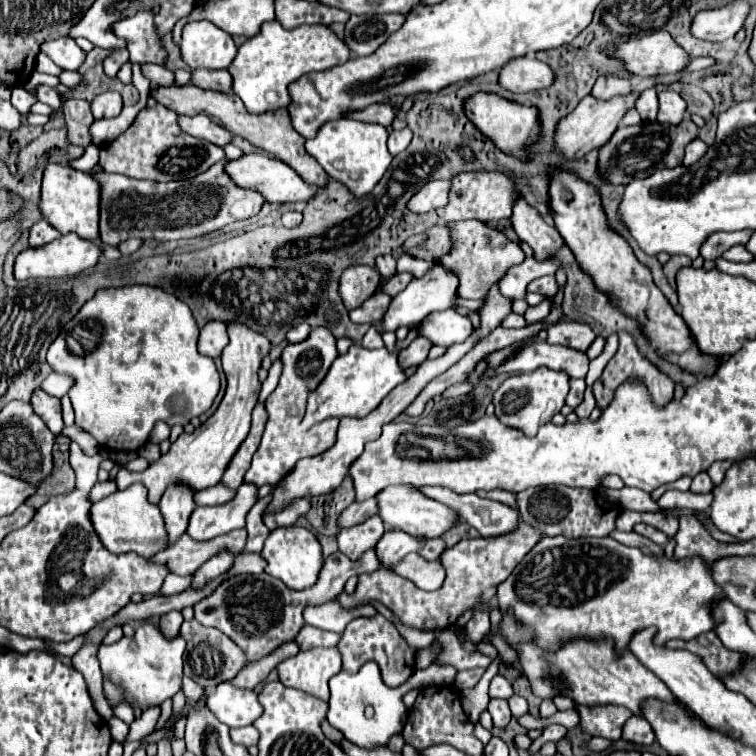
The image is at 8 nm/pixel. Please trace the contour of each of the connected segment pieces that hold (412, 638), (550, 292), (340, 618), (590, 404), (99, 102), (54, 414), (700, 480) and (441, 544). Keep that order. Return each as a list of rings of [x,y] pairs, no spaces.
[[[393,616],[393,622],[395,622],[397,630],[405,636],[405,640],[407,640],[407,644],[409,644],[411,648],[425,648],[425,646],[429,646],[429,644],[435,640],[435,632],[425,632],[425,630],[421,632],[421,630],[403,626],[403,622],[399,622],[397,616]]]
[[[541,276],[541,278],[537,278],[537,280],[533,280],[531,284],[529,284],[529,292],[539,292],[539,294],[543,294],[543,296],[555,296],[557,294],[557,280],[555,280],[555,276]]]
[[[329,602],[329,604],[319,606],[319,608],[309,606],[305,610],[305,622],[315,626],[315,628],[321,628],[321,630],[341,634],[345,630],[345,626],[351,622],[351,618],[375,616],[375,614],[377,614],[377,610],[373,606],[345,608],[345,606],[339,606],[339,602]]]
[[[587,388],[587,390],[585,390],[585,400],[575,408],[575,414],[577,414],[579,418],[587,418],[595,406],[597,406],[597,402],[595,402],[593,390],[591,390],[591,388]]]
[[[103,92],[95,96],[91,102],[91,112],[95,120],[115,118],[121,112],[121,94],[119,92]]]
[[[37,388],[31,396],[31,404],[35,412],[41,416],[41,420],[47,424],[47,427],[55,436],[59,436],[64,428],[61,402],[55,396],[49,396],[41,388]]]
[[[701,472],[693,478],[691,482],[691,492],[711,492],[713,490],[713,484],[711,484],[711,478],[707,476],[707,472]]]
[[[435,538],[435,540],[427,540],[423,546],[421,546],[421,556],[423,558],[431,558],[431,560],[439,560],[443,550],[445,550],[445,540],[443,538]]]

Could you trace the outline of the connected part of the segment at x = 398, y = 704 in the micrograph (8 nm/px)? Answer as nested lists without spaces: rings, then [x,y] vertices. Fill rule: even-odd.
[[[375,662],[363,664],[357,674],[349,674],[341,670],[337,676],[331,678],[329,688],[331,688],[331,700],[329,700],[327,720],[355,746],[365,750],[375,750],[379,746],[387,746],[391,736],[403,732],[409,714],[409,710],[403,704],[403,694],[409,692],[409,686],[405,682],[397,688],[389,688],[381,680],[381,672]],[[365,706],[373,706],[375,710],[373,718],[365,718]]]

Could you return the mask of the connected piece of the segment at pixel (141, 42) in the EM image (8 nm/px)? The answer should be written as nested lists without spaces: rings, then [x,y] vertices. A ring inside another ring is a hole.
[[[157,8],[139,10],[135,16],[115,22],[113,32],[117,34],[117,38],[123,38],[127,42],[131,62],[159,66],[167,62],[167,50],[163,48],[161,36],[155,30],[155,14]]]

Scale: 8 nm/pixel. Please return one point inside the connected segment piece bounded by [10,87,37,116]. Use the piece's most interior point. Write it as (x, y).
(22, 100)

